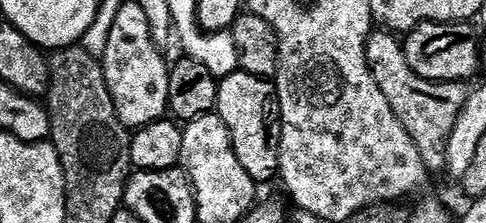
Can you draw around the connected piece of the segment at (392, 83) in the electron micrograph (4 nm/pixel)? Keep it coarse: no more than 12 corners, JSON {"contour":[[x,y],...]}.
{"contour":[[373,31],[374,82],[418,146],[443,165],[466,106],[460,82],[427,80],[391,31]]}

